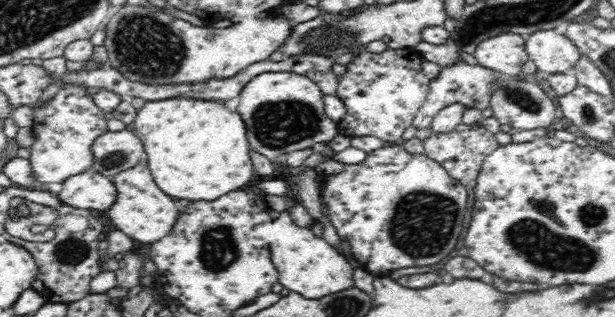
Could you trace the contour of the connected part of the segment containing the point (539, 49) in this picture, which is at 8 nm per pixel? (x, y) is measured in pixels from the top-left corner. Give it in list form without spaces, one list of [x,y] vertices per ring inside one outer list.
[[[539,30],[526,37],[525,47],[537,71],[547,75],[571,72],[582,57],[579,48],[565,34]]]

